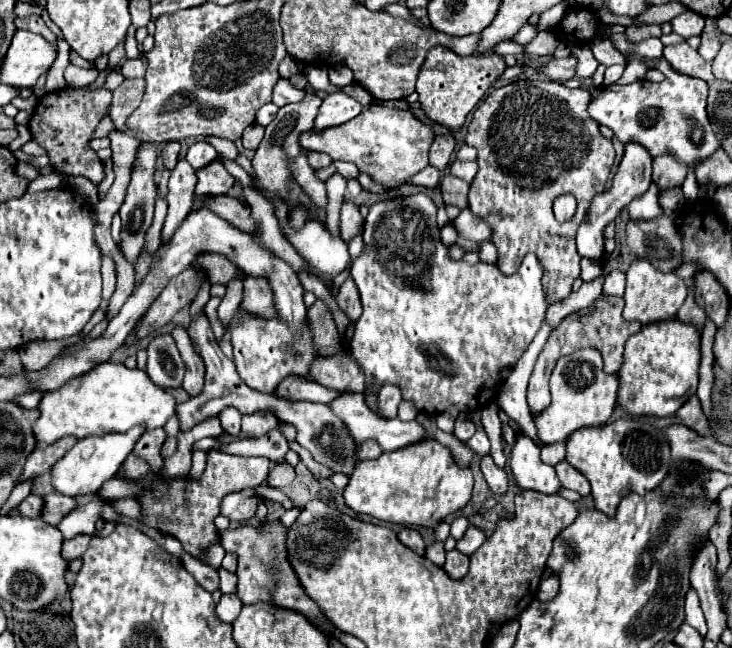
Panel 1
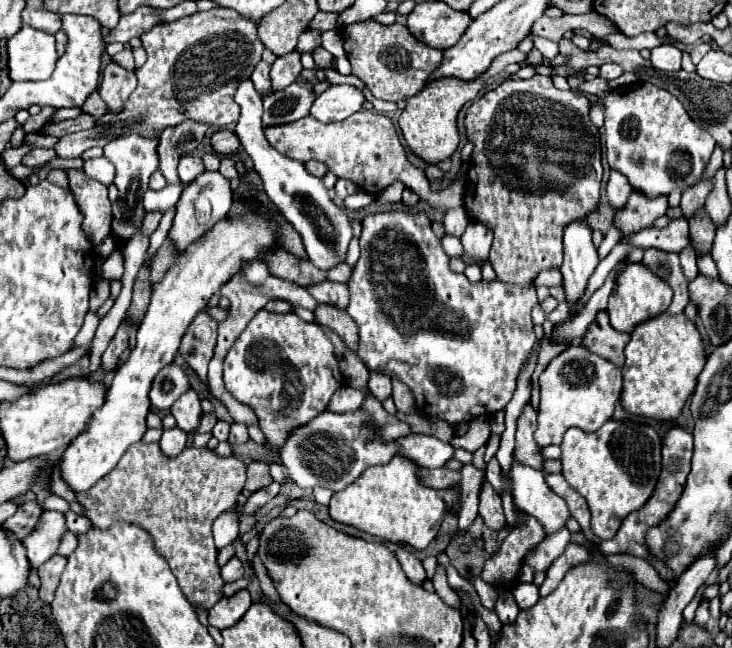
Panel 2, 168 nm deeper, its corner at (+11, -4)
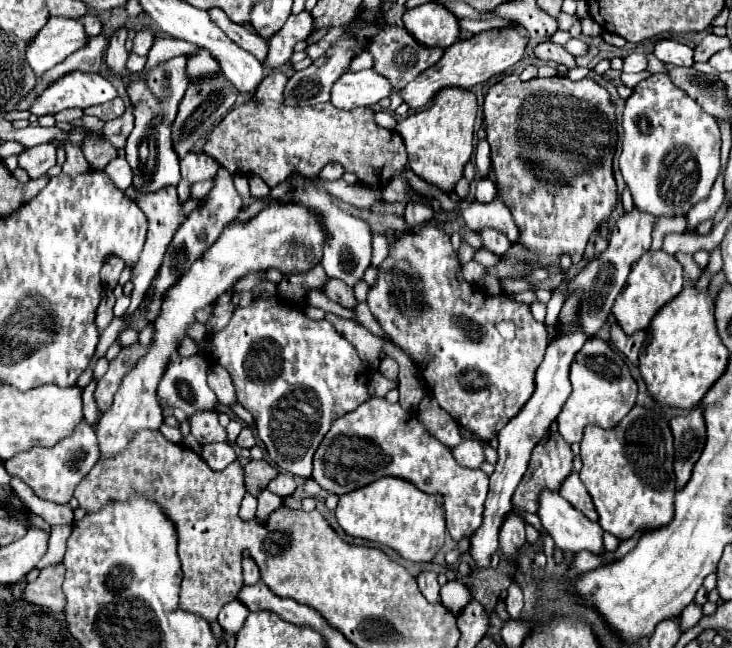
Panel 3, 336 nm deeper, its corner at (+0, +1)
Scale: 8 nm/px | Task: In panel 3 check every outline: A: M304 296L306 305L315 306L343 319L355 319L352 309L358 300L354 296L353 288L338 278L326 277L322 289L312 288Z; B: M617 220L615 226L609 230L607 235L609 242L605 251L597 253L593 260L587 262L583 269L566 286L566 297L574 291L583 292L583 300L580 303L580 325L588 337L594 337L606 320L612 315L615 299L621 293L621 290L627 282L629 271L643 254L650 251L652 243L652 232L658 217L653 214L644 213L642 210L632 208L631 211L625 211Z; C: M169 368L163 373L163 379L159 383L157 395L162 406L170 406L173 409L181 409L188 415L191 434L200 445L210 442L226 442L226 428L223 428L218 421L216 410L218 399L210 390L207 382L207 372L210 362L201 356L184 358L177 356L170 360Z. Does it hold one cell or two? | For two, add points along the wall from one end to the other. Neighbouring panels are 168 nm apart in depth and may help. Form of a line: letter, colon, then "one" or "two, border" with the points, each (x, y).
A: two, border (322, 289), (332, 300), (351, 309)
B: one
C: two, border (215, 409), (194, 412), (188, 417)

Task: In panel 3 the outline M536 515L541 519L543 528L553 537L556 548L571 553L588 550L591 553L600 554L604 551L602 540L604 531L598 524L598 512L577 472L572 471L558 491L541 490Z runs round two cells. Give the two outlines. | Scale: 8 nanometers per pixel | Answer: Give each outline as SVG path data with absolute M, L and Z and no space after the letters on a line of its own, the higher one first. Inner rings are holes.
M572 471L565 478L558 492L562 498L565 498L572 506L575 506L576 510L581 510L588 519L598 521L598 512L593 505L589 492L587 492L585 485L580 480L580 474Z
M542 489L538 497L538 509L536 515L541 519L543 528L549 533L555 541L555 547L565 552L577 553L581 550L590 551L591 553L602 553L603 529L599 526L598 521L592 521L581 512L576 510L570 502L562 498L558 491Z

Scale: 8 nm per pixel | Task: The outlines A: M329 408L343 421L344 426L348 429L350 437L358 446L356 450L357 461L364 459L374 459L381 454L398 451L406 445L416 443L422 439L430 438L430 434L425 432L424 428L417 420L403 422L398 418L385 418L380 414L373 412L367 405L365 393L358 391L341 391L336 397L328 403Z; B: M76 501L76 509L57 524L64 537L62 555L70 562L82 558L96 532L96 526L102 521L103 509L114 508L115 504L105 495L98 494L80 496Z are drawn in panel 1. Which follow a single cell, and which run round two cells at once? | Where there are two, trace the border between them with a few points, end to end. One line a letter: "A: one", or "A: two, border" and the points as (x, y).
A: two, border (357, 445), (370, 438), (383, 451)
B: two, border (91, 536), (87, 533), (78, 533), (64, 540)

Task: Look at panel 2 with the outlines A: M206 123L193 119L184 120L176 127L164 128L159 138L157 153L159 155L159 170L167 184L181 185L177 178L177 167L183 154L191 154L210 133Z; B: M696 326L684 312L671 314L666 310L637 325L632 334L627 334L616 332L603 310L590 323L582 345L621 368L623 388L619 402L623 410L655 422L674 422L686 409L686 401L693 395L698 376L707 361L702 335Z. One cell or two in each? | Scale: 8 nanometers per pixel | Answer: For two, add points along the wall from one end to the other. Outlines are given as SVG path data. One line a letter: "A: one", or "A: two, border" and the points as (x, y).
A: one
B: two, border (631, 334), (624, 348), (624, 363), (621, 368)

